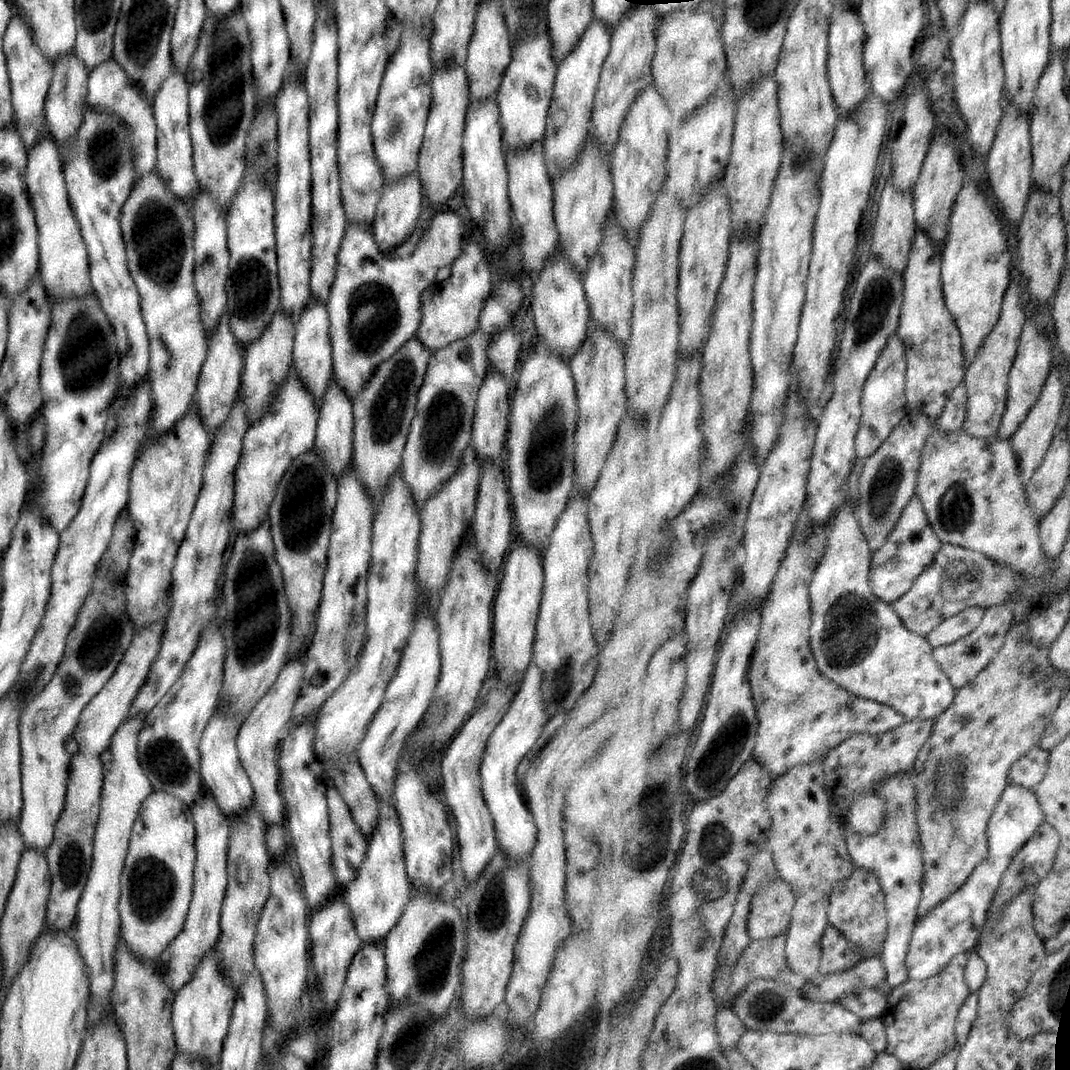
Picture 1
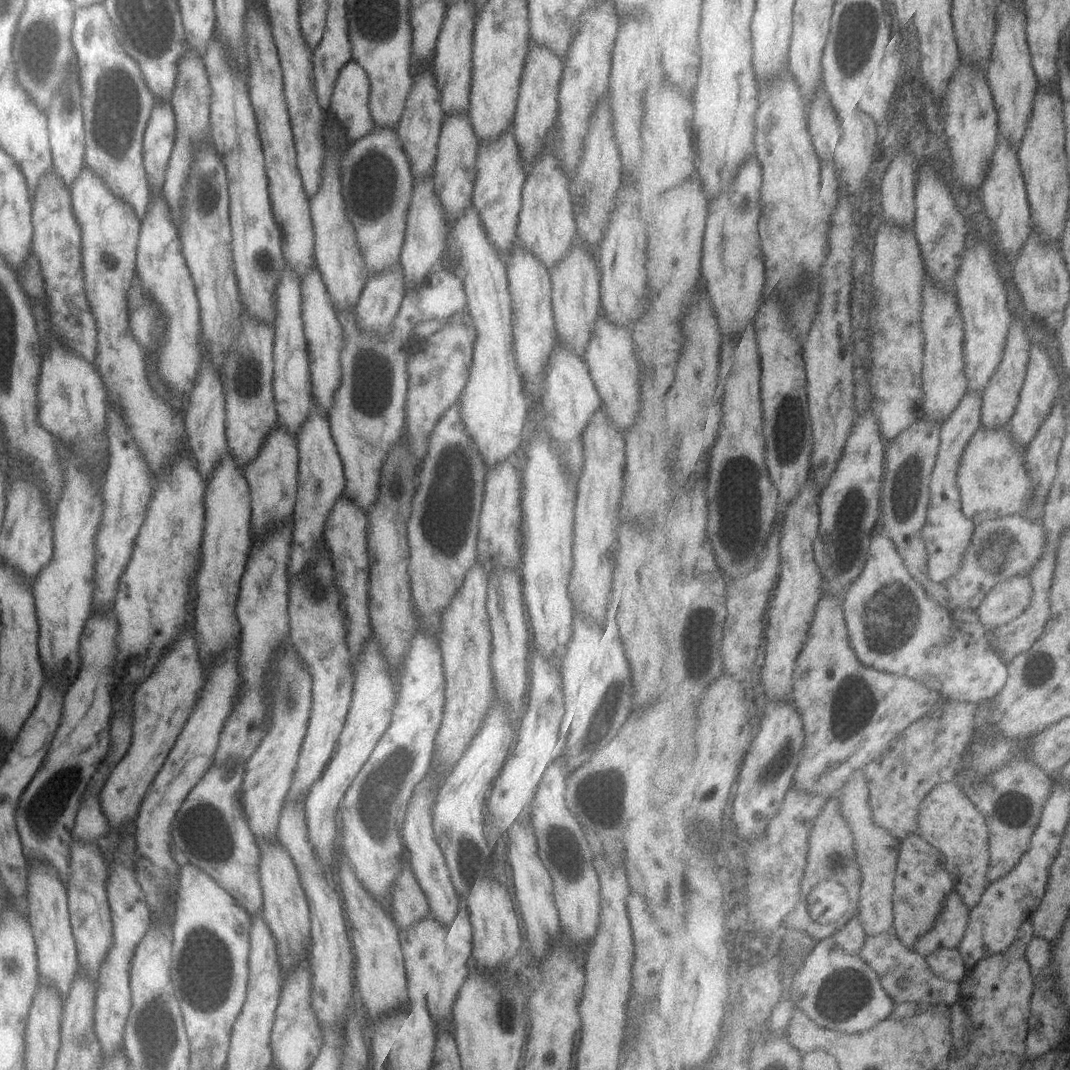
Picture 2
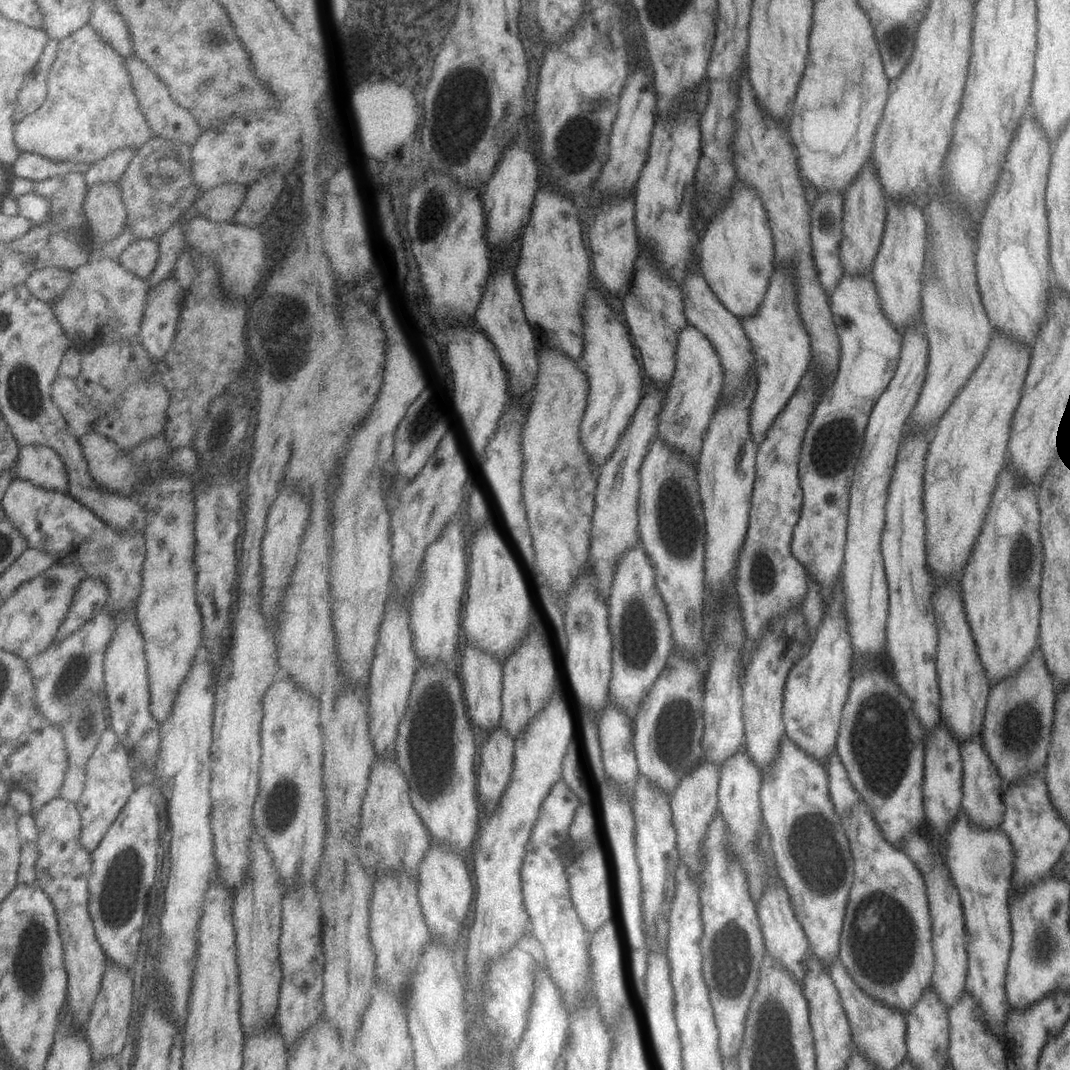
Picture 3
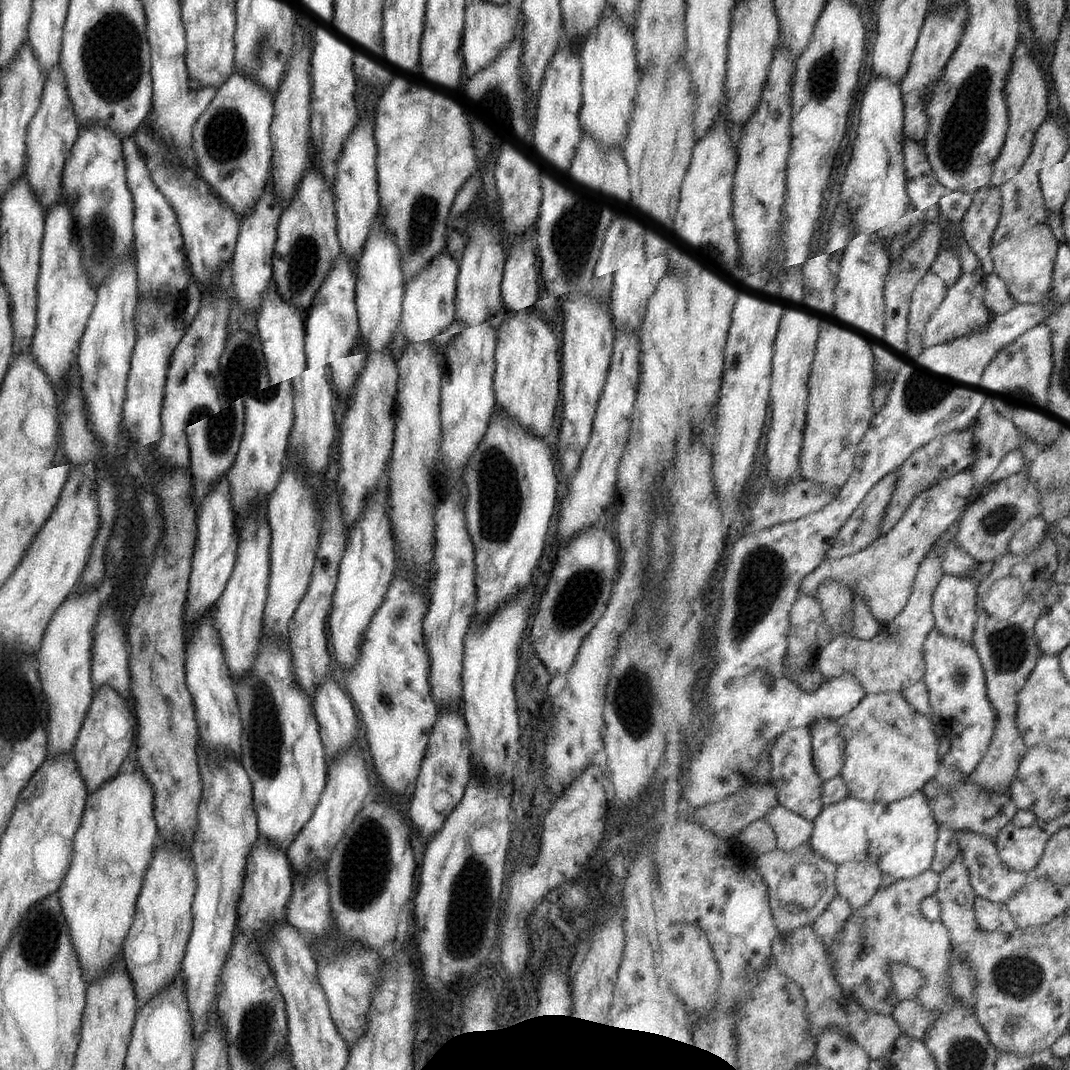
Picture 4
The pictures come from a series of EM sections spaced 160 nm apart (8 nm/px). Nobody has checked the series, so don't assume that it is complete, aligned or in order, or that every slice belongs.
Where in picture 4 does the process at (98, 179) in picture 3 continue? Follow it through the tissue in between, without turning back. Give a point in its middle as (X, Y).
(829, 926)

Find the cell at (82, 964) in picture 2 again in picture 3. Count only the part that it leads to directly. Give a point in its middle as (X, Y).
(870, 348)

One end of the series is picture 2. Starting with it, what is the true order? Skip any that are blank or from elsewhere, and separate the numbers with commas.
2, 1, 3, 4

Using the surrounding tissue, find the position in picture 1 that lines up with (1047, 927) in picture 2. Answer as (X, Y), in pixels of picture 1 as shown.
(981, 953)

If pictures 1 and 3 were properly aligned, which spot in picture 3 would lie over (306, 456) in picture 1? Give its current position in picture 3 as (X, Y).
(641, 663)

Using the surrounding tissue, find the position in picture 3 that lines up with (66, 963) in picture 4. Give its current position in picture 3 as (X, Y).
(872, 35)

